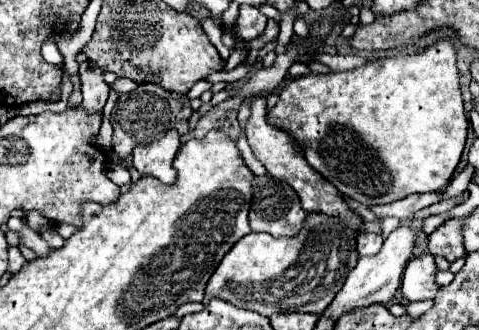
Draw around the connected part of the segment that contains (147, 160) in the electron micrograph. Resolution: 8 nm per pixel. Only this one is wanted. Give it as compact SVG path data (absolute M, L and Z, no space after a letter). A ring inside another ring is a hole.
M173 128L157 142L151 142L147 146L137 146L133 150L133 166L141 174L159 178L163 184L173 184L177 174L175 174L171 162L173 162L175 154L179 152L179 146L181 146L181 136Z

